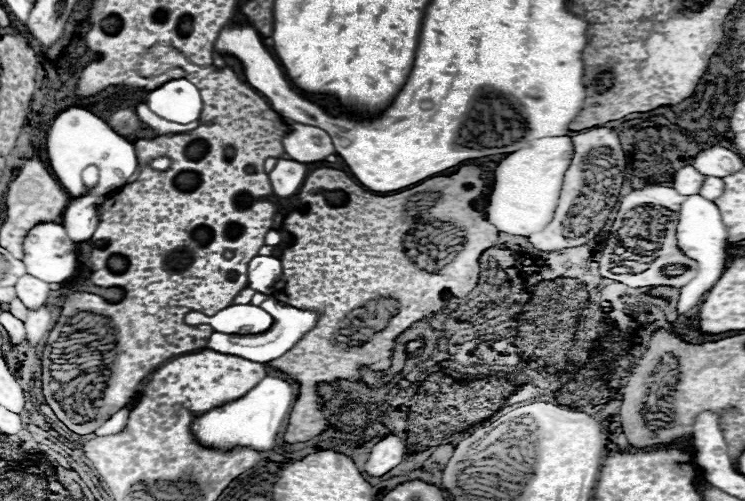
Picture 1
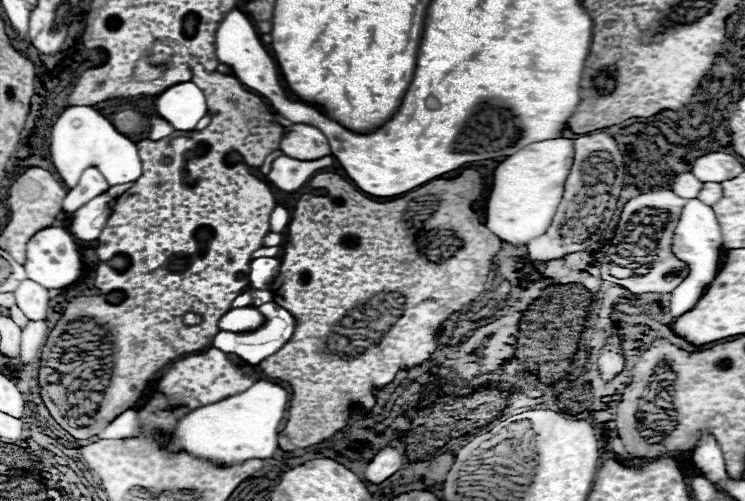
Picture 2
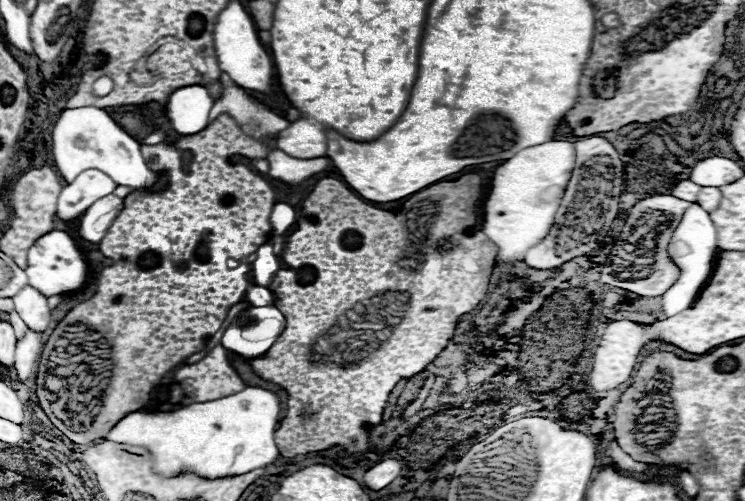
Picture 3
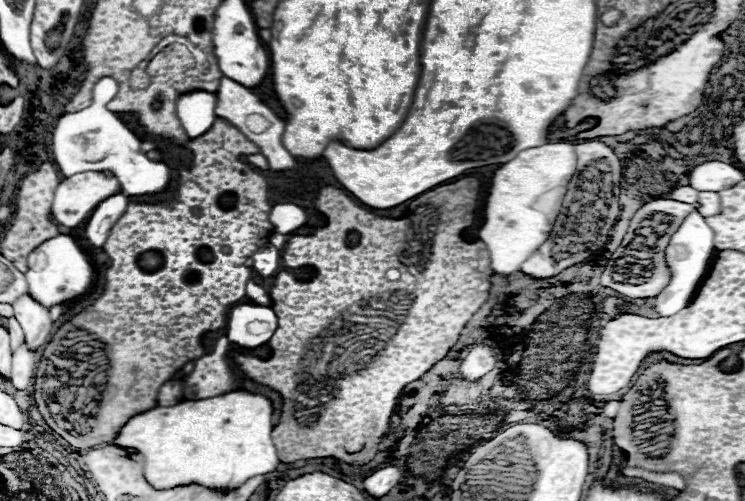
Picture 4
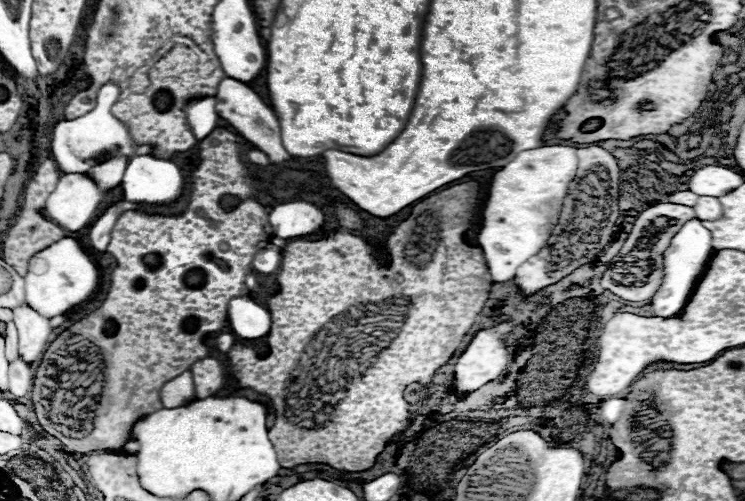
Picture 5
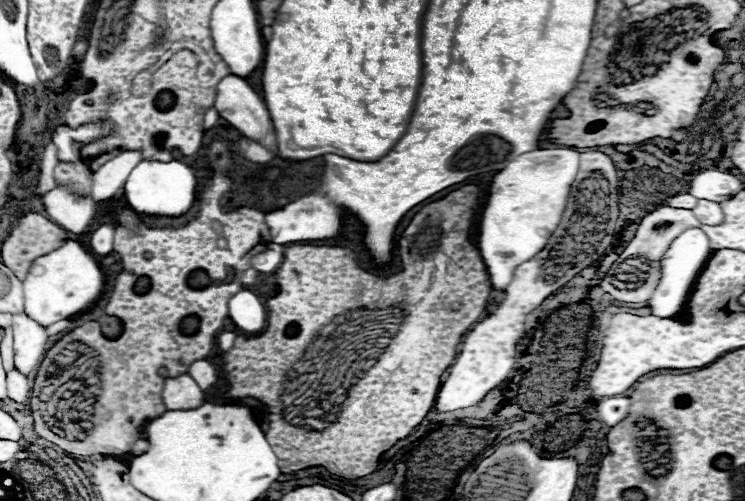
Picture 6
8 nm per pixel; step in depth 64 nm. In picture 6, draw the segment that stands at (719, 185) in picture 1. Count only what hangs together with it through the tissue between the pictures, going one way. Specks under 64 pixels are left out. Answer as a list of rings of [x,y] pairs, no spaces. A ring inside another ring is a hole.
[[[700,200],[694,208],[694,214],[702,224],[708,224],[708,226],[718,226],[724,222],[724,214],[722,214],[720,204],[714,204],[708,200]]]

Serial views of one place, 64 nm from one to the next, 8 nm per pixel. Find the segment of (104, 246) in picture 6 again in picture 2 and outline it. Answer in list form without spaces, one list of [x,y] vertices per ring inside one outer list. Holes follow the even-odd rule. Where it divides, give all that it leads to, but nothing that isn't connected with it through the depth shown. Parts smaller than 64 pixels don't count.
[[[102,194],[94,200],[90,200],[90,204],[82,206],[78,212],[72,214],[72,224],[70,224],[70,232],[86,242],[98,240],[102,228],[106,226],[110,214],[112,214],[112,204],[116,198]]]

